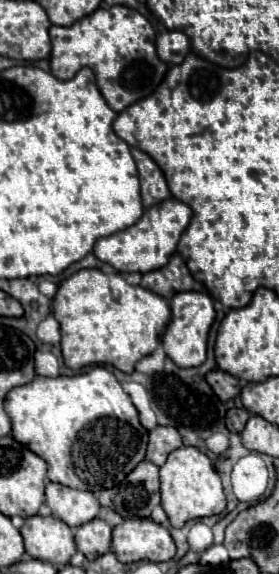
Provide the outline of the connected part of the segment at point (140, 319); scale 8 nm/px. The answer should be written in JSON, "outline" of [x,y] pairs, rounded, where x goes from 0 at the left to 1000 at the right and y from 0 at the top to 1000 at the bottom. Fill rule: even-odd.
{"outline":[[[294,469],[208,497],[186,521],[186,545],[215,563],[222,622],[251,643],[308,636],[409,636],[437,650],[473,650],[480,636],[573,601],[573,584],[609,559],[602,528],[502,500],[466,497],[430,476]]]}

